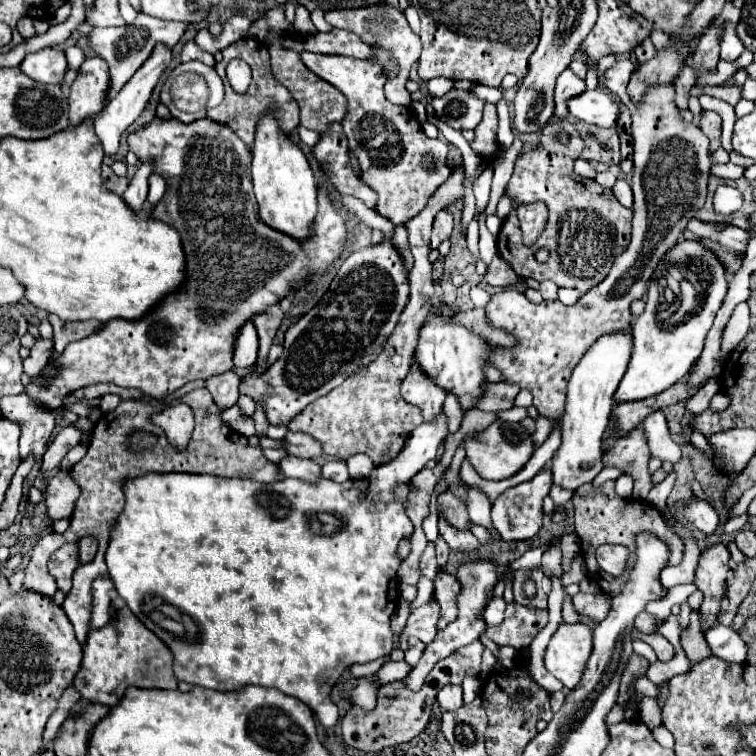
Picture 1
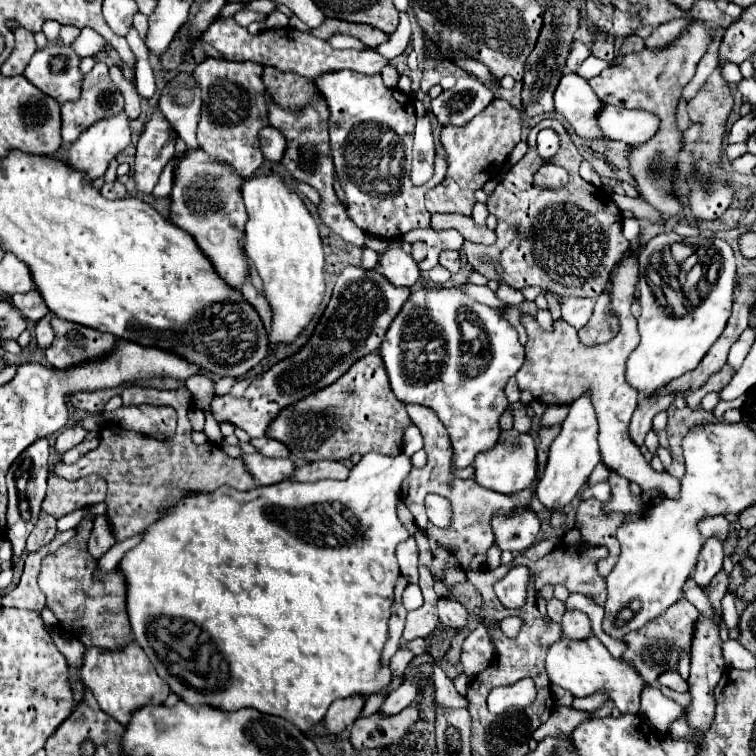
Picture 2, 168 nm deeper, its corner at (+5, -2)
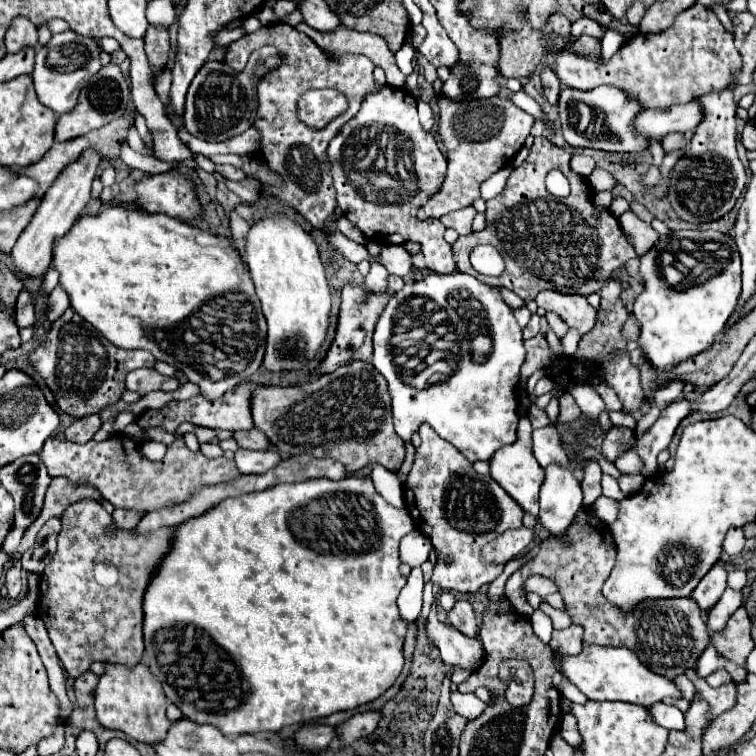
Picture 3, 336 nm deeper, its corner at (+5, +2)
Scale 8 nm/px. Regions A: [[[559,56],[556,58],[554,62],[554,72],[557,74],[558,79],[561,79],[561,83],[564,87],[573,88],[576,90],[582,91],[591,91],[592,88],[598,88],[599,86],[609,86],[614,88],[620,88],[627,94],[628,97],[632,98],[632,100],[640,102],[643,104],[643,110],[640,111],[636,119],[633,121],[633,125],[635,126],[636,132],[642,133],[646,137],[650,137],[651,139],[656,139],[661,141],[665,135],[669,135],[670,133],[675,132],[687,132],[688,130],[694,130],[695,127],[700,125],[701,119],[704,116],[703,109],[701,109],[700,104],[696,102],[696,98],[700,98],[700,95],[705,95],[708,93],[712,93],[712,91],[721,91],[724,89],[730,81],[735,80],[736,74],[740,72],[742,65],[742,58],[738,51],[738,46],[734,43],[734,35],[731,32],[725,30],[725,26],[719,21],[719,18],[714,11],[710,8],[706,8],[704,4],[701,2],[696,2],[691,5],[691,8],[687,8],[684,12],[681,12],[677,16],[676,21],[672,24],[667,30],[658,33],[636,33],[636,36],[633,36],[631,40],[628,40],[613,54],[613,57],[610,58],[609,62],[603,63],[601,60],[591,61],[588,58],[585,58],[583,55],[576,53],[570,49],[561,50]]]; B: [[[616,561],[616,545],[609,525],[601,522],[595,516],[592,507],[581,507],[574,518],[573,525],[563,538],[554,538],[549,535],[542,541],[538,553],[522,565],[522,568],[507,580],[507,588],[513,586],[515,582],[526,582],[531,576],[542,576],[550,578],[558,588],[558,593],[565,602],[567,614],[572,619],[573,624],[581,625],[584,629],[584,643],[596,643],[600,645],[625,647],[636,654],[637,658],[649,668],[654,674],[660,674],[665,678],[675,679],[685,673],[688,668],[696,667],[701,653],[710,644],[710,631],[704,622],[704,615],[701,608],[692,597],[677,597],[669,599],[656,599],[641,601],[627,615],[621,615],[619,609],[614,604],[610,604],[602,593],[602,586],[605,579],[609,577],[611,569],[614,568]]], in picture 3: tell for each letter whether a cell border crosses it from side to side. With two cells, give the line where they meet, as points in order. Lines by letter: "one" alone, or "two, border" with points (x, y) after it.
A: two, border (695, 101), (691, 100), (667, 107), (643, 107)
B: one

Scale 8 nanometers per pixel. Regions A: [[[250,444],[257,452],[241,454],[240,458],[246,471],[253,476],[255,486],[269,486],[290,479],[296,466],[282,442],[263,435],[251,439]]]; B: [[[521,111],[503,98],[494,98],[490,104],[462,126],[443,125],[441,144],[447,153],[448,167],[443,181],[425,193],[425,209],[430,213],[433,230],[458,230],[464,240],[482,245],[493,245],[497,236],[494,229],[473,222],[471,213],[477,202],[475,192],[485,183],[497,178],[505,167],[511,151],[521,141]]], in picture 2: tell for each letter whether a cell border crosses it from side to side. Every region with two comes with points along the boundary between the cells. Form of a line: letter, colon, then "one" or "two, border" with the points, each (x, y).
A: two, border (257, 452), (259, 451), (269, 457), (288, 458)
B: two, border (430, 215), (437, 212), (457, 212), (470, 215)

